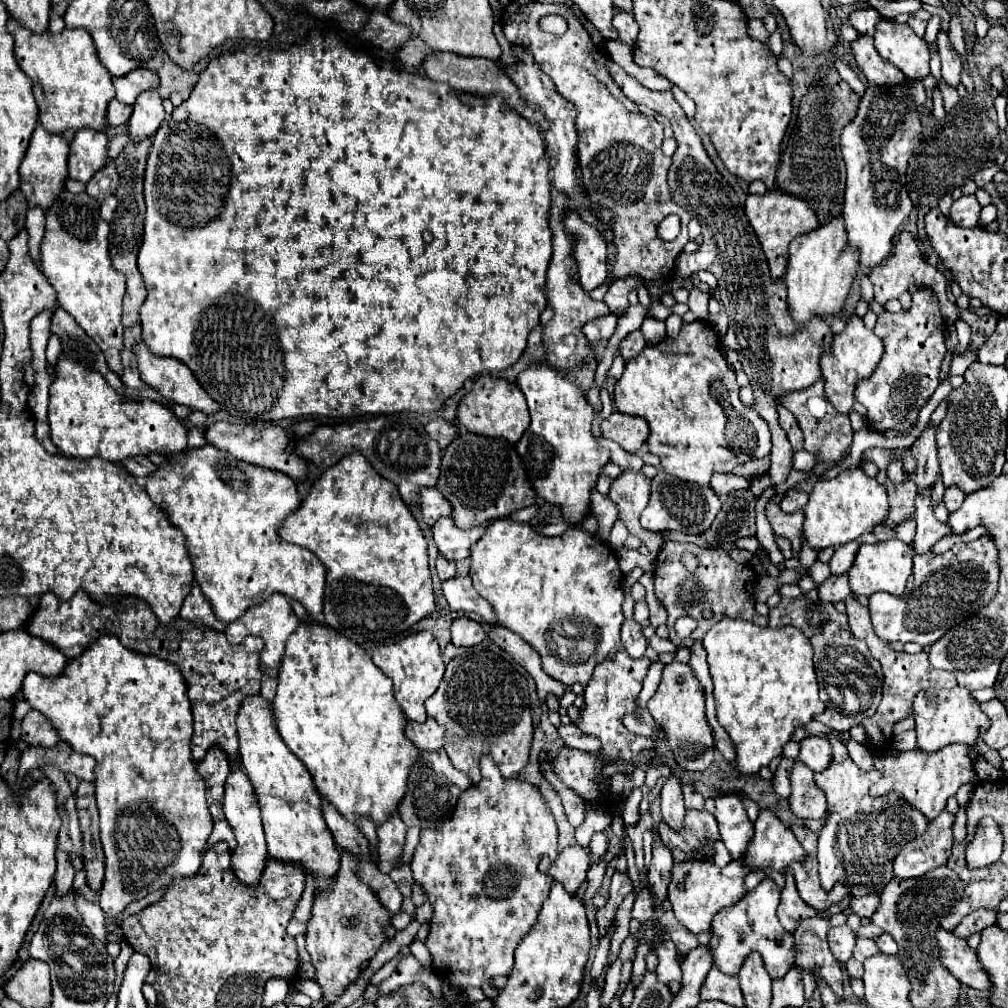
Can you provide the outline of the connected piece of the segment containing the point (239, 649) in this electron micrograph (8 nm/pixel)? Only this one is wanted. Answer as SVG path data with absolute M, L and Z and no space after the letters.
M83 589L69 601L59 601L55 593L45 593L39 599L37 609L25 623L25 631L57 645L67 659L81 655L81 651L103 633L113 633L119 641L137 653L157 655L177 665L189 685L189 699L195 707L195 729L191 739L191 751L195 761L203 759L209 747L219 745L225 749L231 761L237 759L237 727L235 715L245 695L259 693L261 681L261 649L249 649L245 643L229 645L213 629L201 629L195 623L177 617L169 625L161 625L147 601L137 597L123 597L113 605L99 607Z

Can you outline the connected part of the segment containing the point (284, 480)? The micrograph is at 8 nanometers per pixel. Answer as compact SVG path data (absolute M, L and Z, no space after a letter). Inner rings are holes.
M213 445L189 449L187 453L169 453L165 463L157 467L145 481L145 489L151 501L169 517L169 521L185 535L187 553L193 563L195 579L201 585L205 597L213 605L219 621L229 623L247 607L261 603L271 593L279 591L287 597L295 597L303 603L309 615L323 623L323 589L325 589L325 565L311 551L285 543L277 535L277 527L299 507L299 493L295 481L281 471L257 467L233 459L229 453L219 451Z

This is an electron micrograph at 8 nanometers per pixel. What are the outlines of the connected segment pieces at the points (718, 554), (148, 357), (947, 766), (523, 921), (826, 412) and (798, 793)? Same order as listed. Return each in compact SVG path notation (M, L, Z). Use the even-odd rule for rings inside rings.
M667 541L665 543L665 551L661 551L655 559L655 597L665 605L669 619L669 639L675 645L685 645L691 647L695 641L701 641L703 635L723 617L739 617L739 619L747 619L747 621L755 621L757 625L767 625L767 617L761 617L755 611L755 599L753 599L753 581L755 581L755 571L751 565L743 565L737 563L729 557L727 551L723 549L699 549L691 543L679 543L679 541ZM691 551L699 557L699 567L689 573L683 563L681 563L681 553ZM709 607L713 609L713 617L709 621L703 621L701 611ZM683 615L689 615L693 619L697 619L697 629L689 635L689 637L679 637L675 631L675 621Z
M137 343L135 349L133 349L135 357L137 357L137 363L139 363L139 373L141 373L141 381L151 387L153 391L157 391L159 395L163 395L167 401L175 403L175 405L185 405L189 407L191 411L201 411L205 415L213 415L213 413L219 413L221 407L219 403L215 403L207 391L201 387L201 383L197 383L195 375L189 371L189 367L185 367L185 363L177 361L177 359L171 359L171 357L159 357L159 355L153 355L149 351L149 347L145 343Z
M953 743L947 745L939 751L927 753L921 749L911 749L911 751L901 751L901 753L875 753L873 755L873 765L877 771L881 771L881 779L871 787L871 795L879 797L885 795L887 791L895 789L905 801L909 801L917 811L927 815L929 819L935 819L943 809L945 803L951 795L957 793L957 789L965 783L977 783L977 771L971 759L971 751L963 743Z
M487 755L481 757L479 767L481 781L461 793L451 819L443 827L421 831L421 841L411 861L413 879L423 885L435 909L425 941L433 957L431 967L441 981L459 991L483 987L483 983L489 983L497 975L507 975L513 969L513 951L529 927L533 927L553 885L553 879L539 873L537 865L543 855L557 855L557 823L539 787L519 777L503 777Z
M819 379L817 383L813 383L811 387L803 389L803 391L783 393L779 401L785 409L789 409L795 415L795 419L797 419L801 431L803 431L803 437L805 437L805 445L803 445L805 451L821 457L823 463L835 463L835 461L841 459L841 455L851 445L853 429L851 429L851 423L849 423L849 415L837 413L835 407L825 399L823 379Z
M799 759L791 771L791 785L793 785L793 793L789 797L791 811L801 819L807 817L821 819L827 809L825 793L817 787L813 771L809 771L809 767L805 767L805 763L801 763Z

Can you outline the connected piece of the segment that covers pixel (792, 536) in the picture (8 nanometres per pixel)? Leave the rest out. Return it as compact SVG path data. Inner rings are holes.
M767 503L767 509L765 509L765 515L769 519L769 525L771 529L775 531L775 535L781 535L781 537L787 537L795 549L795 553L801 549L801 529L803 529L803 511L797 509L795 513L785 513L779 503Z

